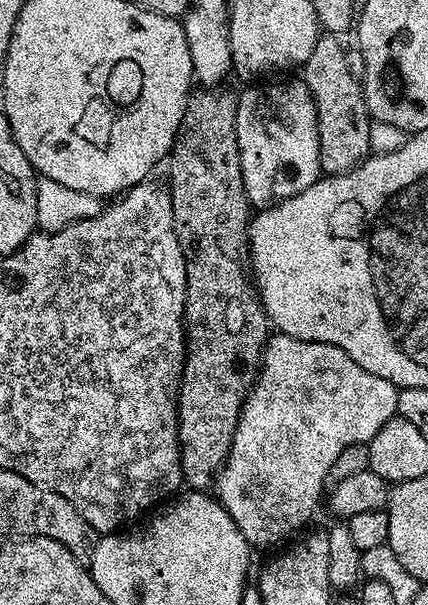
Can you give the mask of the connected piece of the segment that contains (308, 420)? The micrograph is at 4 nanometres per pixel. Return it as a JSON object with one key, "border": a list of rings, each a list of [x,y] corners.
{"border":[[[274,332],[269,340],[265,342],[265,349],[261,352],[261,367],[257,371],[257,380],[253,382],[253,388],[249,390],[245,398],[241,414],[235,427],[233,442],[229,448],[229,454],[221,470],[215,478],[216,500],[221,502],[222,507],[231,515],[231,519],[239,527],[239,531],[249,540],[250,546],[277,545],[284,537],[292,538],[296,529],[301,529],[313,517],[317,504],[322,504],[323,490],[325,489],[324,479],[331,470],[331,465],[340,454],[351,444],[366,444],[371,441],[381,427],[392,417],[397,416],[397,390],[398,386],[392,385],[387,379],[379,379],[379,375],[371,375],[371,371],[363,371],[351,355],[347,355],[339,347],[327,343],[315,343],[295,339],[286,333]]]}

